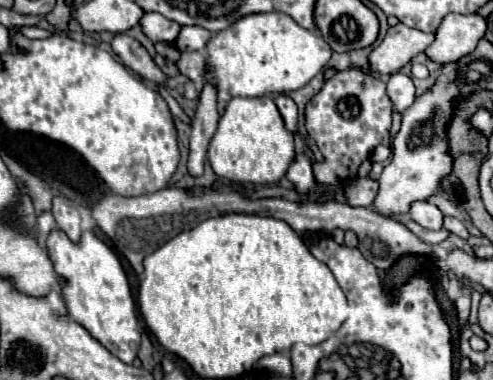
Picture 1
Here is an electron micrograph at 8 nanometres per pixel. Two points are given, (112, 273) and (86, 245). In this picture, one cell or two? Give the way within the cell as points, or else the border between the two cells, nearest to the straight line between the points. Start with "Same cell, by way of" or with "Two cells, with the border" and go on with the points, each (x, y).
Same cell, by way of (105, 264)

